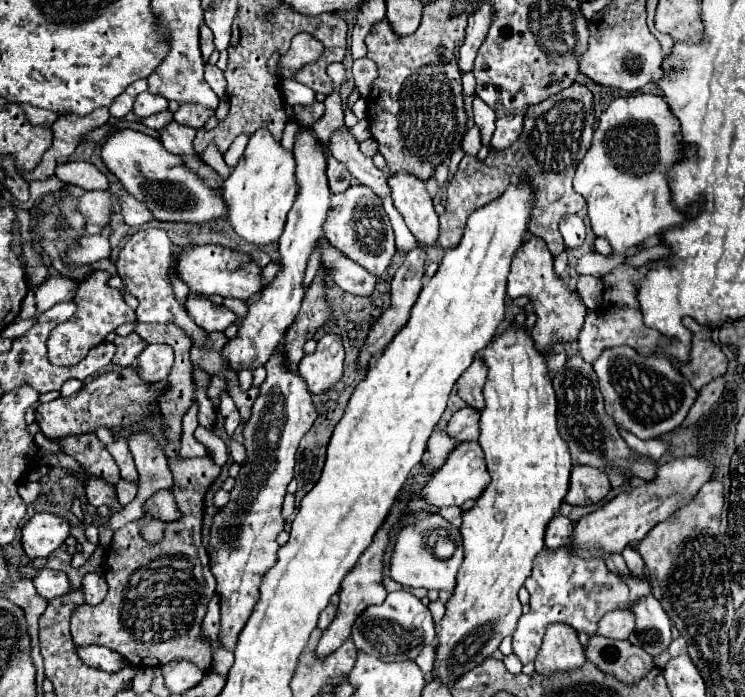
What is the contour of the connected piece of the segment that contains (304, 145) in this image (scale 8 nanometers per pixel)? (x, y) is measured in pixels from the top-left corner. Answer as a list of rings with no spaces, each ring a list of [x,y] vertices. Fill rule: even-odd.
[[[301,126],[295,134],[295,146],[293,146],[293,154],[297,160],[297,180],[301,186],[301,192],[293,204],[293,208],[289,210],[287,216],[287,224],[285,230],[279,238],[279,254],[281,254],[281,268],[277,272],[277,276],[273,278],[273,282],[269,282],[263,292],[249,302],[249,312],[247,316],[239,322],[239,330],[237,330],[237,338],[229,340],[221,352],[223,360],[227,362],[227,366],[233,372],[239,370],[255,370],[259,366],[265,366],[267,360],[271,358],[271,354],[275,352],[275,348],[281,344],[287,328],[295,322],[295,316],[301,308],[303,302],[303,274],[305,274],[305,266],[309,262],[309,256],[323,232],[323,222],[327,218],[327,210],[329,210],[329,198],[331,198],[331,190],[327,184],[327,154],[325,154],[325,146],[319,142],[319,138],[313,134],[313,130],[309,126]]]

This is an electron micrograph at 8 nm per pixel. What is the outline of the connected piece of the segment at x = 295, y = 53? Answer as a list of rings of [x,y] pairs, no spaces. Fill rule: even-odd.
[[[305,32],[297,34],[293,38],[287,54],[283,54],[279,58],[279,76],[283,80],[287,80],[287,78],[291,80],[299,68],[317,60],[321,54],[323,54],[323,44],[319,40],[315,40],[313,36],[305,34]]]

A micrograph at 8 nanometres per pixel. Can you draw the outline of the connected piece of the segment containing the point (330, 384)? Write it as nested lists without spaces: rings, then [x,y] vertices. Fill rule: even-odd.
[[[325,334],[313,354],[299,362],[299,376],[307,382],[311,394],[323,394],[335,388],[343,378],[343,340],[337,334]]]

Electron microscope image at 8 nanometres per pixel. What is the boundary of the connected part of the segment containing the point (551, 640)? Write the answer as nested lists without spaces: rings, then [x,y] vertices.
[[[551,624],[543,636],[539,656],[533,664],[539,674],[551,674],[577,668],[585,660],[587,658],[581,642],[577,640],[577,632],[567,624]]]

